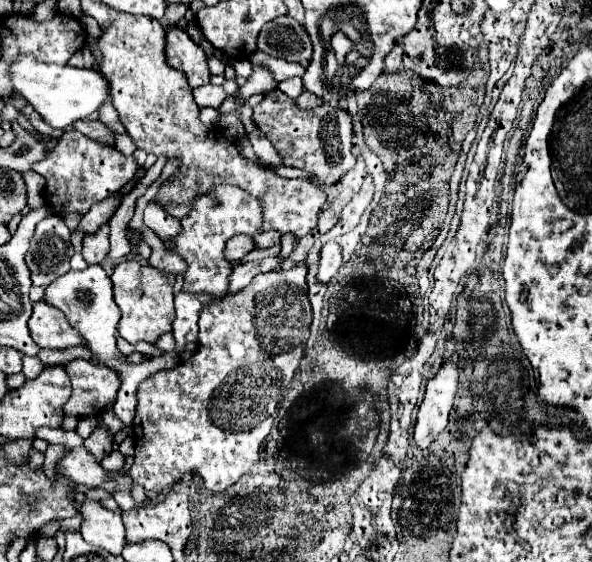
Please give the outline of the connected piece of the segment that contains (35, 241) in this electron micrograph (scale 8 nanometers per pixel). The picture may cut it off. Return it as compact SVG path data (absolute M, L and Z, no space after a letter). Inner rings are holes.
M50 215L36 225L30 249L26 253L26 265L32 271L32 283L48 287L56 277L70 271L70 257L74 247L70 243L70 229L64 219Z

